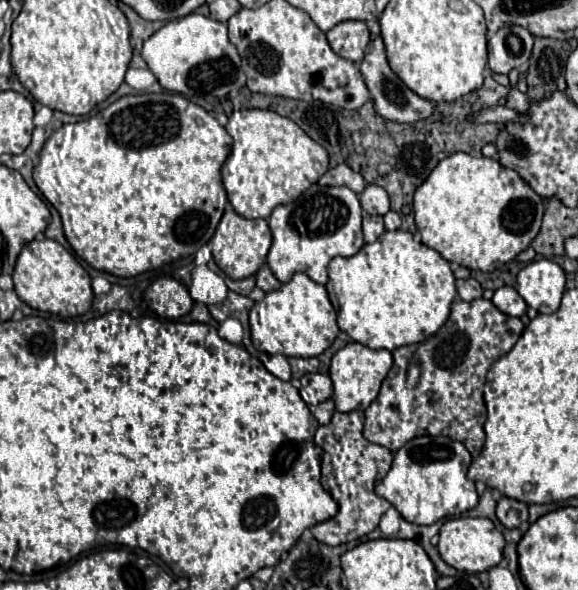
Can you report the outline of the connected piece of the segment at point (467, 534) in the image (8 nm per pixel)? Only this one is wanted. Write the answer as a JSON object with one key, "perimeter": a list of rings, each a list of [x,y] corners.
{"perimeter":[[[459,517],[445,521],[439,531],[439,545],[437,545],[441,559],[447,565],[455,567],[457,571],[465,571],[465,573],[481,573],[495,567],[501,561],[503,547],[505,547],[505,539],[501,531],[493,525],[491,519],[485,517],[477,517],[477,519]]]}

